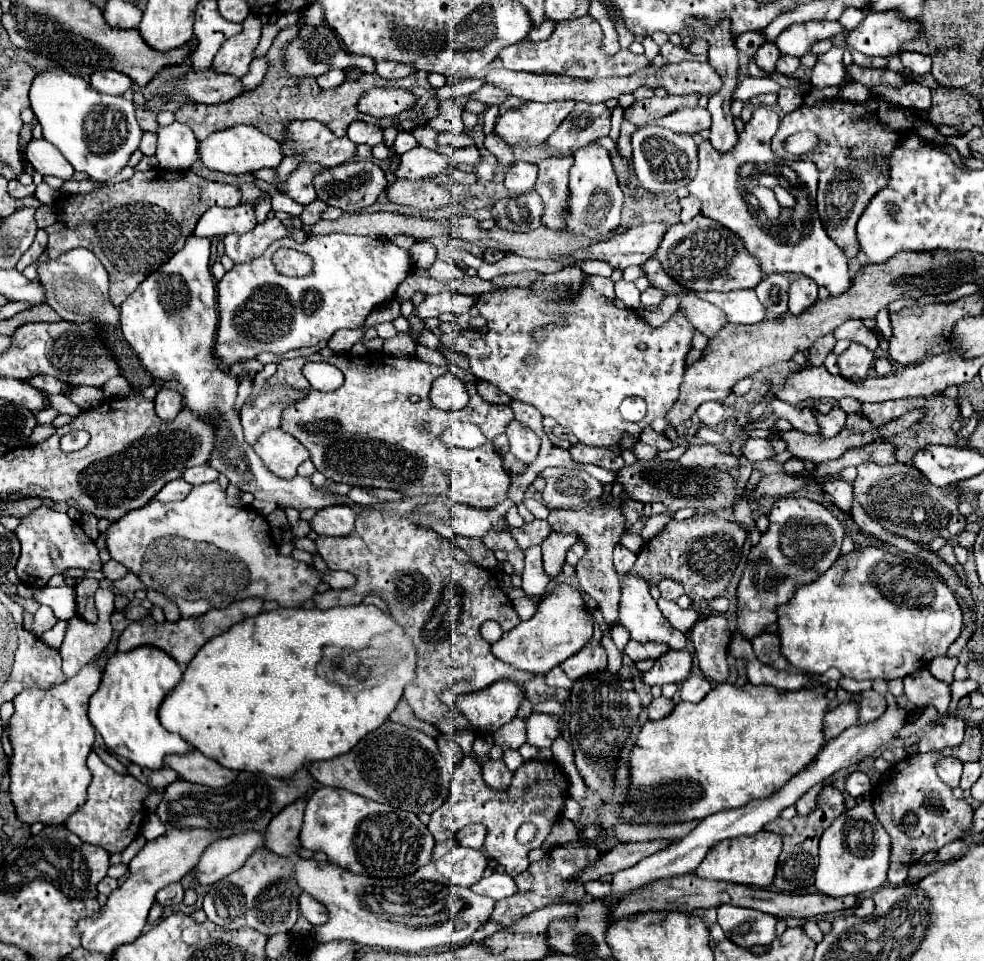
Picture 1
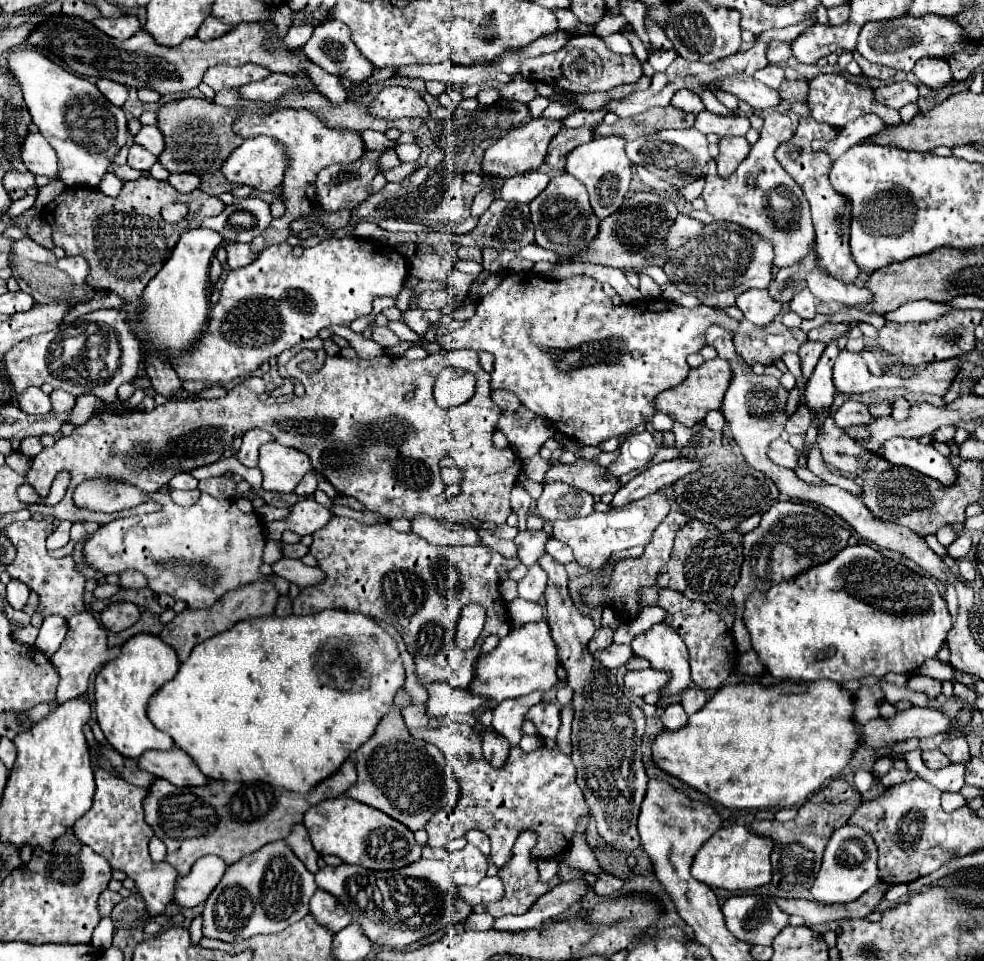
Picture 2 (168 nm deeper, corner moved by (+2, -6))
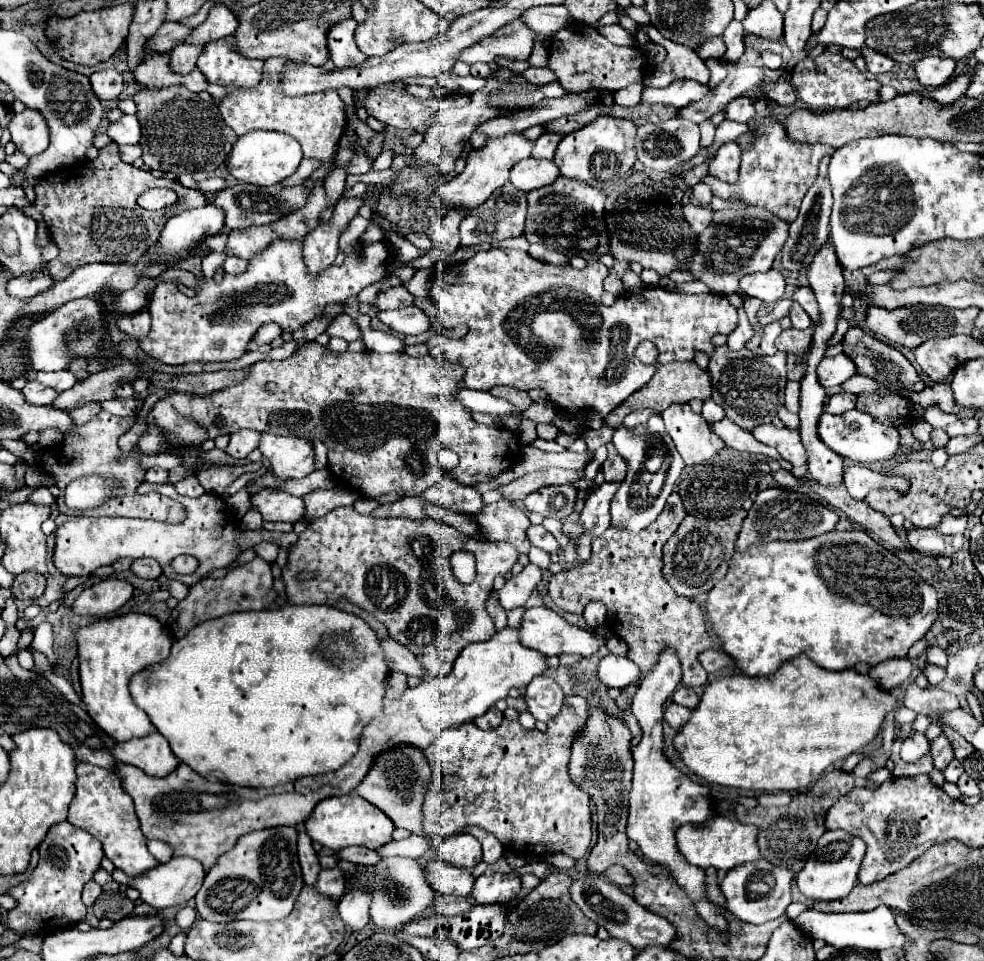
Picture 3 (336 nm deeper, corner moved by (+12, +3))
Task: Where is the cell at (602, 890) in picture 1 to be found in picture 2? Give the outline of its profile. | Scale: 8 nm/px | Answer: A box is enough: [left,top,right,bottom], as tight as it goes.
[593,874,623,898]

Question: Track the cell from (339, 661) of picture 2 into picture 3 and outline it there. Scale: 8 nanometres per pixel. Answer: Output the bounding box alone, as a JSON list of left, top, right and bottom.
[129,605,389,787]

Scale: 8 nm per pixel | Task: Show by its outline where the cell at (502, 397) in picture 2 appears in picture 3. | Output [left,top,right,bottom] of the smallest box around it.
[491,387,533,409]

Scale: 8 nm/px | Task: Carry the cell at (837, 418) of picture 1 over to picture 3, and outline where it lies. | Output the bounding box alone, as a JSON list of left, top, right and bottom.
[825,391,857,415]

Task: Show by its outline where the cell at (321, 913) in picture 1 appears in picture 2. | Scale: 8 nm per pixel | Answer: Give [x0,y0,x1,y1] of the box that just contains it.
[309,890,351,934]

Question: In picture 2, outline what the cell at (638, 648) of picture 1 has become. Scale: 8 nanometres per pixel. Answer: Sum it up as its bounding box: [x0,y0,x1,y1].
[593,644,635,670]

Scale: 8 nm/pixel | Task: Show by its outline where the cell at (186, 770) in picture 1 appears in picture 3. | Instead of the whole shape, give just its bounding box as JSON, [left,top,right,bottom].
[113,731,179,777]

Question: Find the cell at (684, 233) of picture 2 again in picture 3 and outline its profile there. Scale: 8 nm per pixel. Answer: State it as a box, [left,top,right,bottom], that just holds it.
[683,205,713,233]

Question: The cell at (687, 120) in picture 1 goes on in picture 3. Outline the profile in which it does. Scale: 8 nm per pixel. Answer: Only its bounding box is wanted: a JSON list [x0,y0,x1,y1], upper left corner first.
[723,95,757,123]

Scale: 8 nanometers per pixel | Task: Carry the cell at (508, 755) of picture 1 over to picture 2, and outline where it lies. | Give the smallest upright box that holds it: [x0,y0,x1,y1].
[493,692,543,746]

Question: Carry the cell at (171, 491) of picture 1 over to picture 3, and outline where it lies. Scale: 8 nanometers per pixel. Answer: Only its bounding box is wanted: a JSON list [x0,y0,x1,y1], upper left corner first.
[175,475,207,497]

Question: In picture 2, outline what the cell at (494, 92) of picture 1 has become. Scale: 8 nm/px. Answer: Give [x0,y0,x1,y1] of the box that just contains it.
[499,76,537,104]

